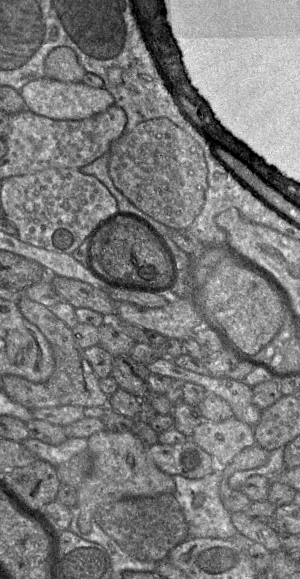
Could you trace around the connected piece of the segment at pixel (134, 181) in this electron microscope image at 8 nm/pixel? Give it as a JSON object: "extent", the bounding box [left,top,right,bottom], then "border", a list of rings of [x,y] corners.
{"extent":[109,118,208,229],"border":[[[166,118],[139,123],[110,147],[109,175],[138,209],[170,229],[188,229],[201,212],[208,187],[207,165],[199,145]]]}

